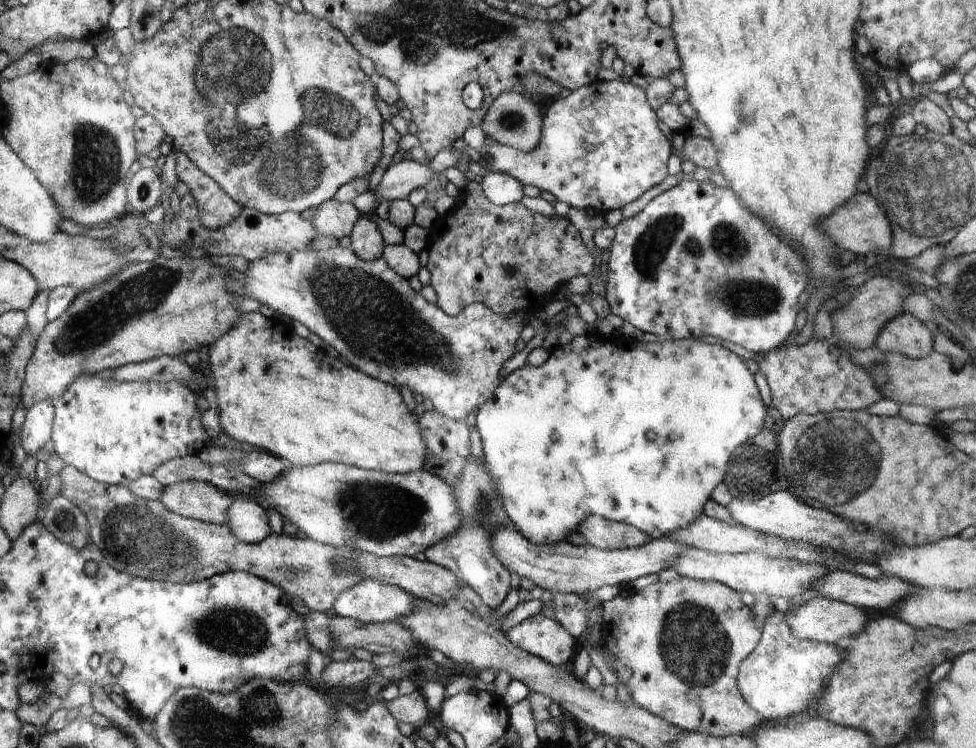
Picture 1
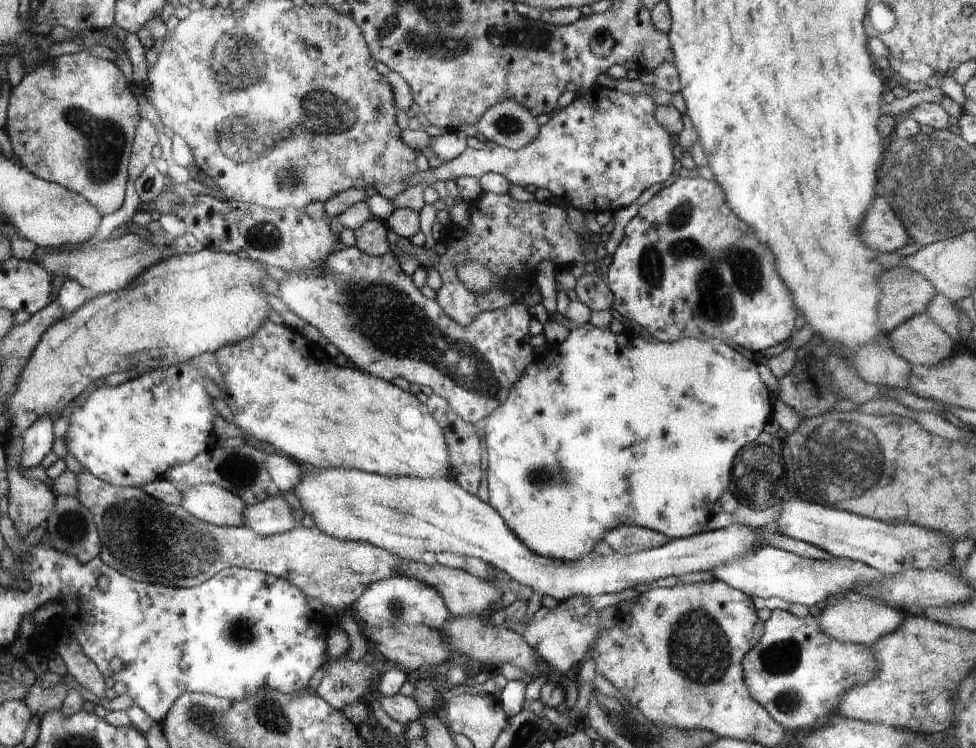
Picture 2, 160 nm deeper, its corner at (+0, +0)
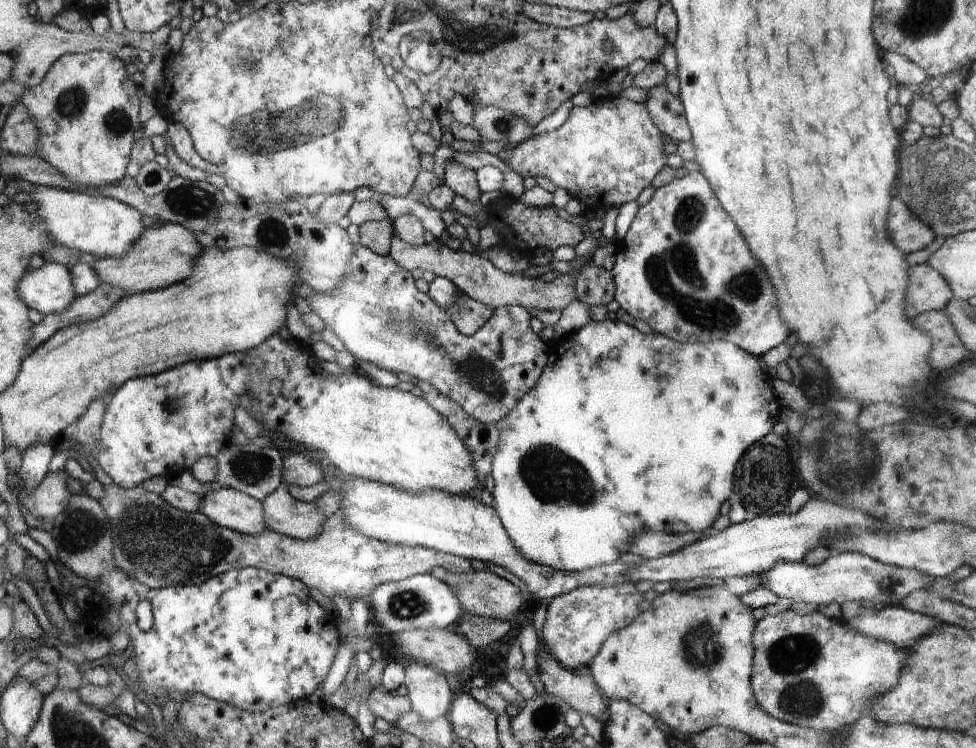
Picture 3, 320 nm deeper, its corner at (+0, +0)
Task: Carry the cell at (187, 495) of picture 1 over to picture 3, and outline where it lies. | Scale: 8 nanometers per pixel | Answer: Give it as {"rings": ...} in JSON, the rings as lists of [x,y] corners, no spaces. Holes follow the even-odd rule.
{"rings":[[[230,488],[202,494],[202,513],[212,522],[241,534],[256,535],[267,531],[262,502]]]}

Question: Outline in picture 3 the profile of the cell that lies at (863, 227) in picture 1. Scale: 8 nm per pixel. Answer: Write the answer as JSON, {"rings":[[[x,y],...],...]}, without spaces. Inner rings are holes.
{"rings":[[[892,198],[890,202],[888,230],[902,252],[922,250],[935,238],[934,232],[924,222],[920,222],[920,219],[898,198]]]}

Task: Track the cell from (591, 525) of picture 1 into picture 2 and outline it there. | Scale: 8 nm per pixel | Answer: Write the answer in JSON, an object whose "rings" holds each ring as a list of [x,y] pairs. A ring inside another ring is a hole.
{"rings":[[[620,525],[606,533],[603,538],[615,553],[633,555],[640,551],[658,548],[670,539],[655,530],[636,525]]]}

